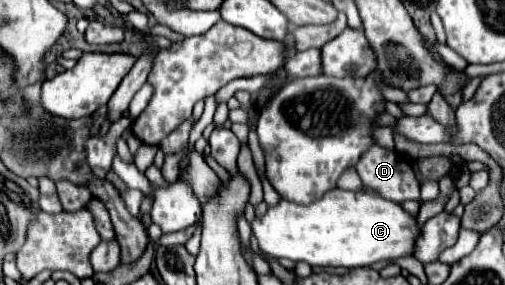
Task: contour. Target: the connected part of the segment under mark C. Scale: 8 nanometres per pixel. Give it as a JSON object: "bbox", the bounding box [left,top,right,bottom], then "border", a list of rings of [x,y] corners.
{"bbox":[252,189,420,269],"border":[[[332,189],[310,205],[296,205],[282,199],[276,207],[268,207],[262,219],[256,217],[252,229],[258,247],[276,259],[302,259],[312,267],[346,269],[414,255],[414,241],[420,237],[418,219],[404,211],[400,203],[382,199],[374,193],[346,189]]]}

